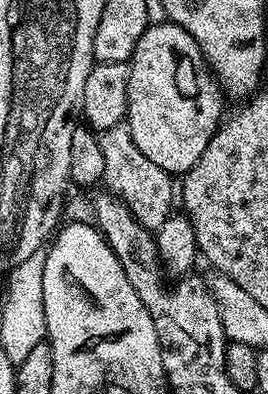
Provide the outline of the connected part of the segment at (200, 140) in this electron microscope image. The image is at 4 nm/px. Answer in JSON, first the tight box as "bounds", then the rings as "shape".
{"bounds":[125,20,224,175],"shape":[[[165,20],[160,25],[148,24],[141,39],[137,39],[137,47],[133,47],[133,55],[127,65],[127,115],[125,123],[133,135],[133,143],[141,155],[145,155],[152,163],[157,163],[166,173],[182,175],[189,172],[201,159],[201,151],[209,147],[209,139],[219,129],[224,120],[223,93],[214,79],[214,74],[207,68],[203,52],[185,31],[185,27],[174,25]]]}

